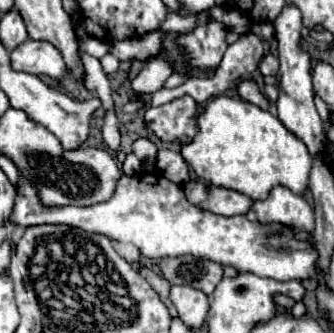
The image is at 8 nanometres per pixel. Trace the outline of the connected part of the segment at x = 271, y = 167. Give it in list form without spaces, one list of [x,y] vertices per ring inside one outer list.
[[[221,95],[207,103],[205,111],[199,113],[197,123],[199,133],[191,143],[181,145],[181,155],[209,185],[239,191],[253,201],[267,199],[269,191],[277,185],[291,189],[295,195],[303,195],[309,187],[313,157],[307,151],[307,145],[273,113],[259,109],[249,101]]]

